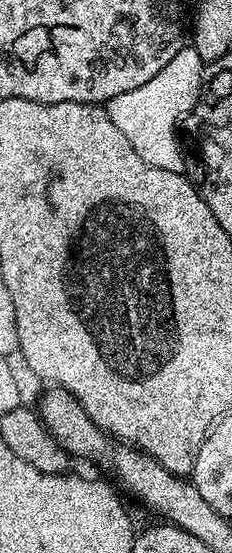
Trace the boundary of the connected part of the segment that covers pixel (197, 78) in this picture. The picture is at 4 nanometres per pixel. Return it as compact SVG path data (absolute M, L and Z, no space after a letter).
M185 44L164 68L147 84L139 84L139 88L131 88L131 92L123 92L109 99L107 109L115 128L131 140L131 148L147 160L147 164L155 164L155 168L167 168L167 172L185 174L185 162L181 159L181 150L177 147L177 125L192 114L197 98L201 95L205 66L199 52L195 52L192 44Z

